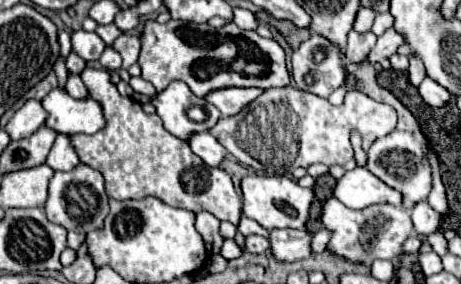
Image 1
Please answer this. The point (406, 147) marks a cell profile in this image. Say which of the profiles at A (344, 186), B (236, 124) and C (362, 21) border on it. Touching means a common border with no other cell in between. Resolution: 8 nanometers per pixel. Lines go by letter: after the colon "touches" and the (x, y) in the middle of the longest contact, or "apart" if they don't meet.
A: touches (385, 183)
B: touches (378, 139)
C: apart

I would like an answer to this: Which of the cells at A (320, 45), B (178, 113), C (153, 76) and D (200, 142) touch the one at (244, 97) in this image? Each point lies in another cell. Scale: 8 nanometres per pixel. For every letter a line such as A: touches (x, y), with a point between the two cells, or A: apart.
A: apart
B: touches (213, 105)
C: touches (235, 86)
D: apart

